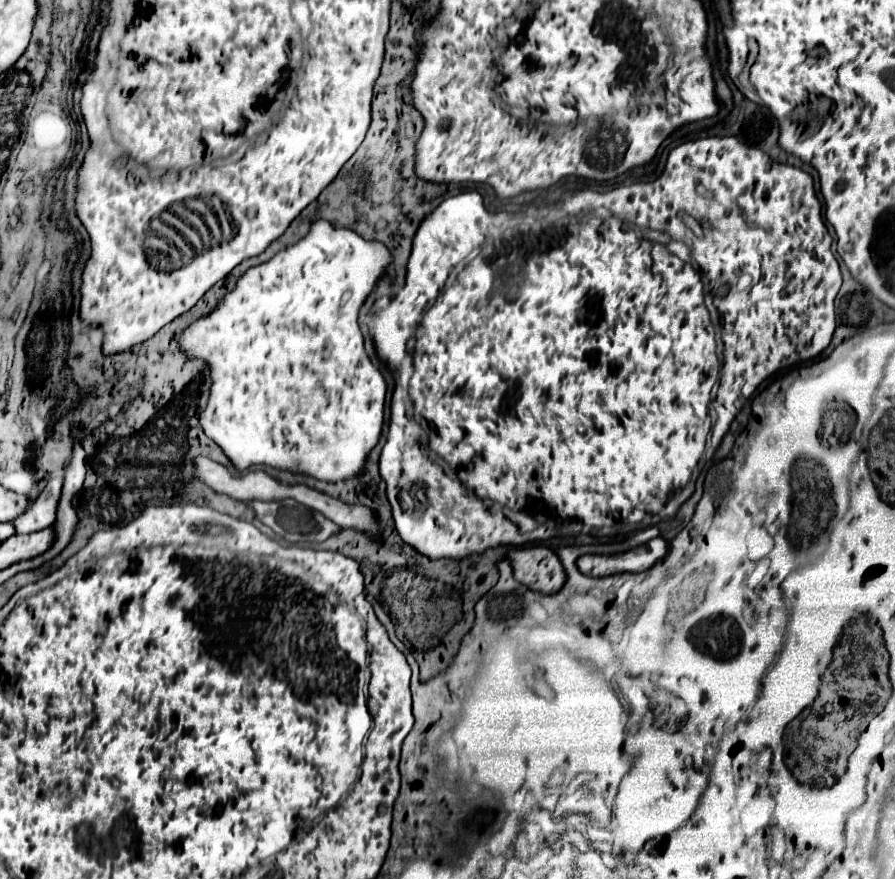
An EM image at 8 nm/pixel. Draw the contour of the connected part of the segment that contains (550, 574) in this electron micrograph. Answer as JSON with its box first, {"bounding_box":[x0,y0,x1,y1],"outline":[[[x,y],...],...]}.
{"bounding_box":[508,547,568,595],"outline":[[[548,547],[516,549],[508,553],[508,559],[514,565],[516,579],[532,591],[552,595],[558,593],[568,581],[564,565]]]}

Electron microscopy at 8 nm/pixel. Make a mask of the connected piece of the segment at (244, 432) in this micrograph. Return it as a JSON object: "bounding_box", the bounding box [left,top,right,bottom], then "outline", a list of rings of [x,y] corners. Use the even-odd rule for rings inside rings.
{"bounding_box":[182,219,390,481],"outline":[[[320,219],[312,225],[310,233],[300,239],[296,245],[280,251],[276,257],[272,257],[268,263],[262,263],[258,267],[248,269],[236,287],[214,307],[214,311],[202,319],[198,319],[194,325],[190,325],[182,333],[182,349],[188,351],[190,357],[202,357],[206,363],[210,363],[210,373],[212,373],[212,393],[210,401],[206,405],[206,411],[200,415],[200,425],[204,433],[216,441],[228,459],[244,471],[250,465],[272,465],[278,469],[288,469],[288,471],[300,471],[306,475],[312,475],[322,481],[340,481],[348,479],[364,469],[364,461],[368,451],[376,445],[380,431],[382,431],[382,419],[384,419],[384,395],[386,395],[386,381],[382,373],[372,365],[364,351],[364,339],[358,327],[358,311],[360,305],[364,303],[366,295],[370,289],[376,285],[376,281],[386,273],[390,265],[390,251],[380,245],[380,243],[370,243],[364,241],[360,235],[348,229],[334,229],[328,221]]]}

